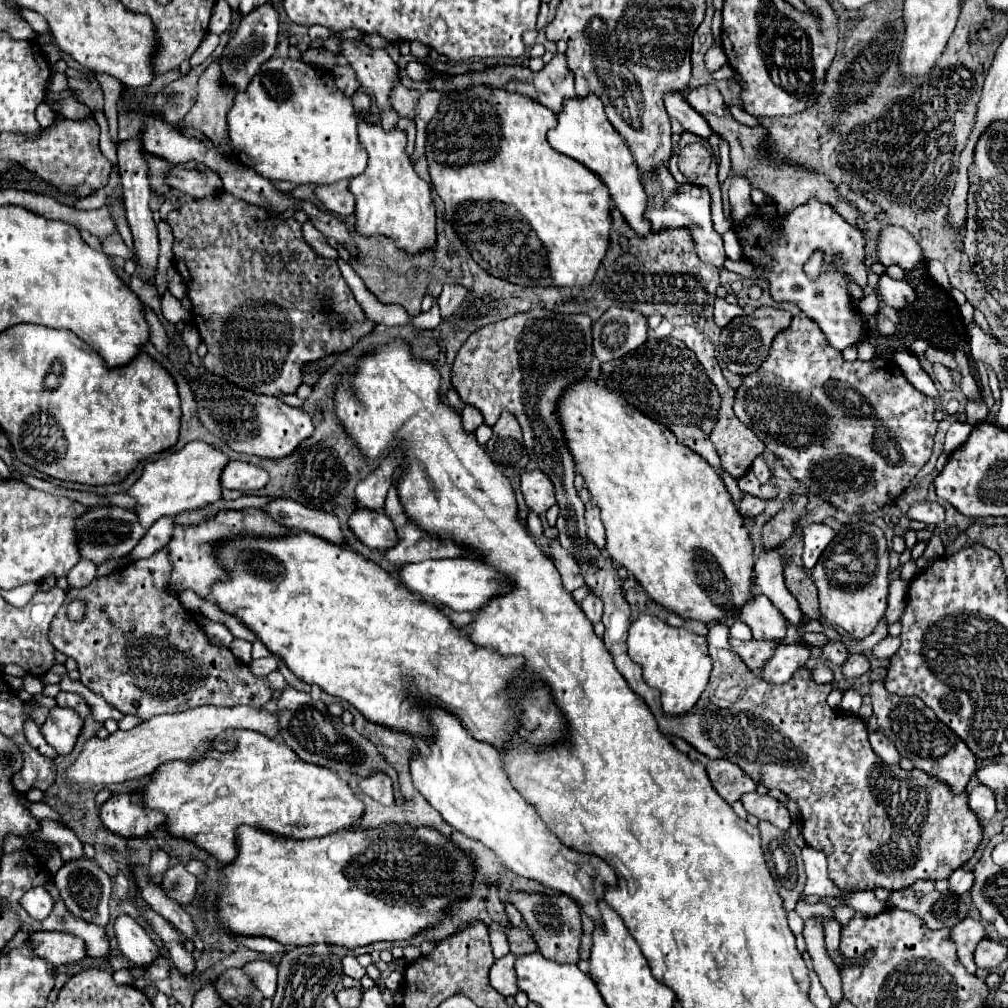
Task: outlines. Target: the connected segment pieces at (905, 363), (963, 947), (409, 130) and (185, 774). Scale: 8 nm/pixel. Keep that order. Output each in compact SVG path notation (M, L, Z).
M897 348L897 350L893 352L893 358L895 358L899 370L903 372L903 376L905 376L905 378L907 378L907 380L909 380L919 392L923 392L925 396L935 398L935 402L937 402L935 420L941 422L941 420L943 420L943 408L941 408L941 400L939 400L937 388L935 388L931 376L923 370L919 358L917 358L909 348Z
M965 918L965 922L959 922L957 926L951 928L953 932L953 940L957 944L957 956L959 956L959 962L971 972L975 974L977 966L975 966L975 960L973 960L973 952L977 948L977 944L987 938L987 928L983 922L979 920L973 920L973 918Z
M401 118L399 124L397 124L397 128L403 130L403 132L407 134L407 146L405 146L405 152L407 152L407 156L411 156L411 152L413 152L413 144L415 144L415 124L413 124L411 120L407 120L407 118Z
M243 730L241 734L237 734L237 750L233 754L217 754L215 750L209 750L209 754L203 754L199 760L165 762L165 766L159 766L153 778L143 788L145 804L167 814L165 826L173 836L195 842L225 864L237 858L239 848L235 832L241 824L303 840L353 828L365 812L365 804L333 770L303 762L281 738L271 740L251 730Z

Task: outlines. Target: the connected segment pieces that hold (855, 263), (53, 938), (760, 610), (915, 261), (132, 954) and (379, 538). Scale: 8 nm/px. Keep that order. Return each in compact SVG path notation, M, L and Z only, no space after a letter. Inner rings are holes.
M809 202L785 216L777 216L777 224L763 222L759 216L751 216L745 222L733 222L729 218L729 222L743 246L743 258L755 268L753 278L765 278L769 282L773 300L799 306L821 326L829 344L837 350L855 346L865 338L867 322L861 318L849 294L849 282L855 282L861 288L867 286L865 238L857 226L849 226L839 214L819 202ZM815 250L823 252L823 266L819 278L811 280L803 266Z
M35 932L29 942L33 942L33 950L53 966L79 962L87 956L85 942L67 932Z
M765 594L753 596L753 600L749 600L749 604L743 606L739 620L753 630L755 640L771 640L779 644L787 632L785 616L771 604L771 600Z
M897 226L885 228L877 246L877 260L885 266L897 264L903 270L911 272L925 264L925 256L915 238Z
M119 916L115 920L115 936L123 956L139 968L153 966L155 960L161 956L149 934L129 916Z
M361 508L349 518L349 526L355 532L355 536L369 548L389 550L397 544L395 526L391 520L387 522L385 512Z

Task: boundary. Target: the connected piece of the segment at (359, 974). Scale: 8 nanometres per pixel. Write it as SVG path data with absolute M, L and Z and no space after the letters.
M345 956L345 958L343 958L343 974L345 974L345 976L351 976L351 978L355 978L355 980L361 980L367 972L365 972L365 968L357 962L355 956Z

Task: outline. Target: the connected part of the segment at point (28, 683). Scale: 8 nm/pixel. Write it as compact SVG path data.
M25 676L23 684L25 684L25 690L31 692L31 694L41 694L43 688L45 688L45 684L41 682L41 678L37 678L37 676Z

